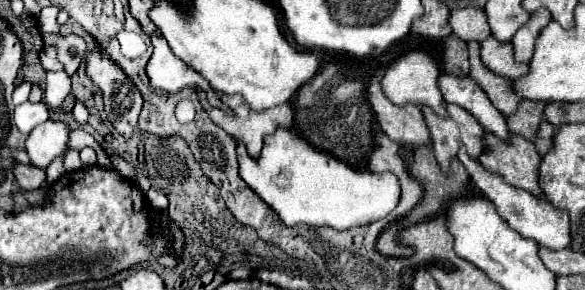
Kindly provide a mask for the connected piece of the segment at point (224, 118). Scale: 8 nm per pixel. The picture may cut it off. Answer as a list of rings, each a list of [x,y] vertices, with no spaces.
[[[200,95],[200,103],[202,103],[202,107],[208,111],[208,115],[210,115],[210,119],[218,125],[218,127],[222,127],[232,139],[236,139],[238,143],[244,143],[246,145],[246,149],[248,149],[248,153],[252,153],[254,157],[256,155],[260,155],[260,151],[262,151],[262,143],[264,143],[264,137],[268,137],[268,135],[274,135],[276,133],[276,129],[278,127],[284,127],[284,129],[292,129],[292,121],[294,121],[294,115],[292,115],[292,109],[290,109],[290,105],[280,105],[280,107],[272,107],[272,109],[266,109],[266,111],[260,111],[260,113],[256,113],[256,111],[252,111],[250,107],[248,107],[248,103],[244,101],[244,97],[242,95],[226,95],[226,97],[220,97],[232,111],[234,111],[234,115],[236,117],[228,117],[222,109],[216,109],[216,107],[212,107],[206,99],[204,99],[204,95]]]

